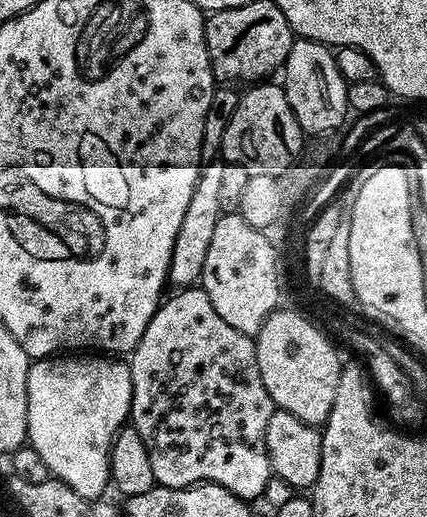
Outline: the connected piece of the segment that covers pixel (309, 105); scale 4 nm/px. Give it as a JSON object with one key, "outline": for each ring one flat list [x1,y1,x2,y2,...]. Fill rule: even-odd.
{"outline":[[294,38,291,53,287,53,285,58,283,74,287,101,299,121,302,132,313,137,336,132,345,115,350,114,347,101,349,89,344,77,339,73,336,54,326,44,317,43,314,39]]}

